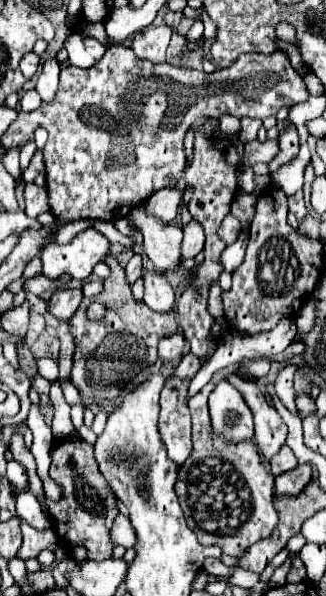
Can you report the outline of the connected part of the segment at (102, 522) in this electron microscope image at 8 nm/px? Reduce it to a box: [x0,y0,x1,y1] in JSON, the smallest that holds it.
[41,438,119,560]

